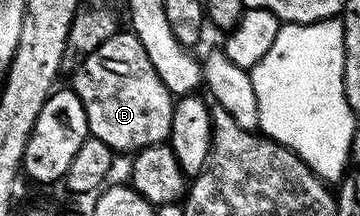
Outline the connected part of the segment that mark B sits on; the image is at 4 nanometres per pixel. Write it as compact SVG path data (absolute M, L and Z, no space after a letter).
M117 31L103 42L78 65L70 81L71 90L84 106L89 136L102 141L113 152L132 153L141 147L157 146L171 136L174 97L131 31Z

